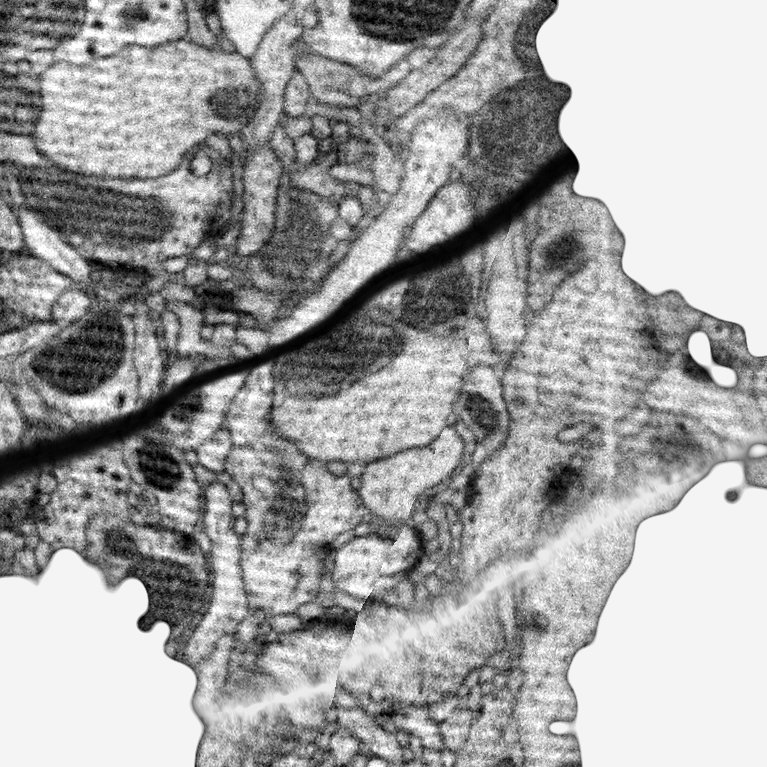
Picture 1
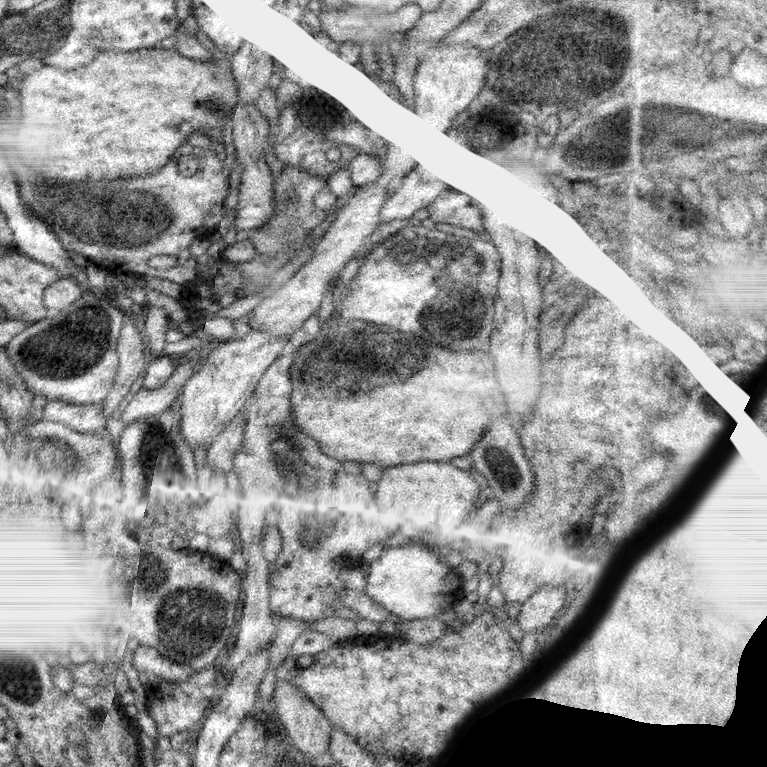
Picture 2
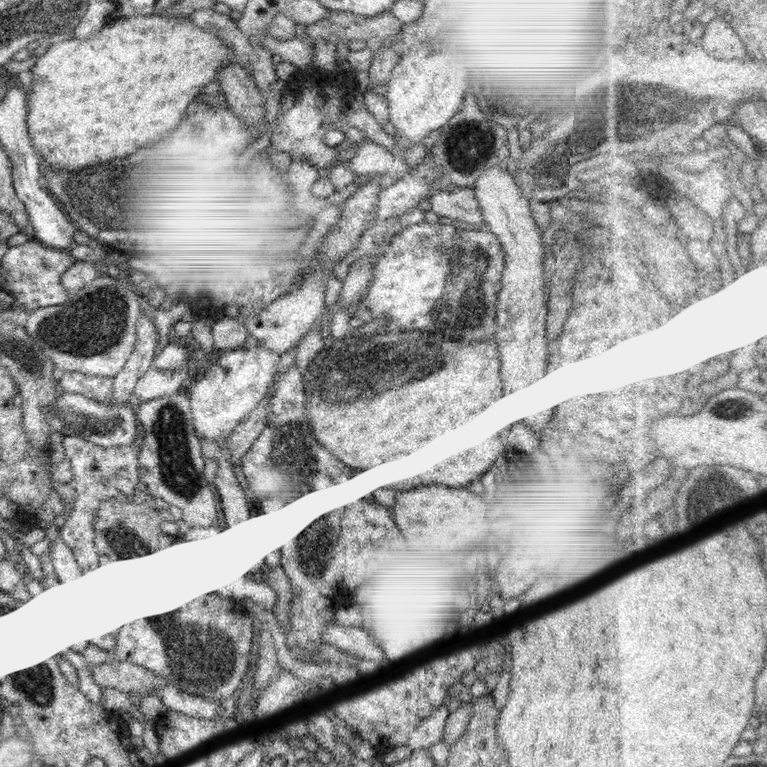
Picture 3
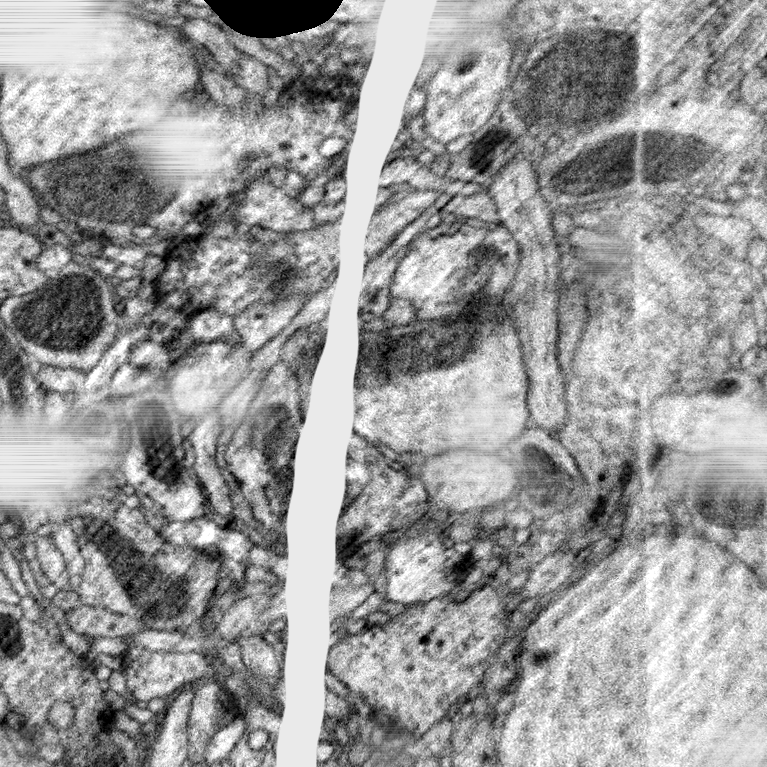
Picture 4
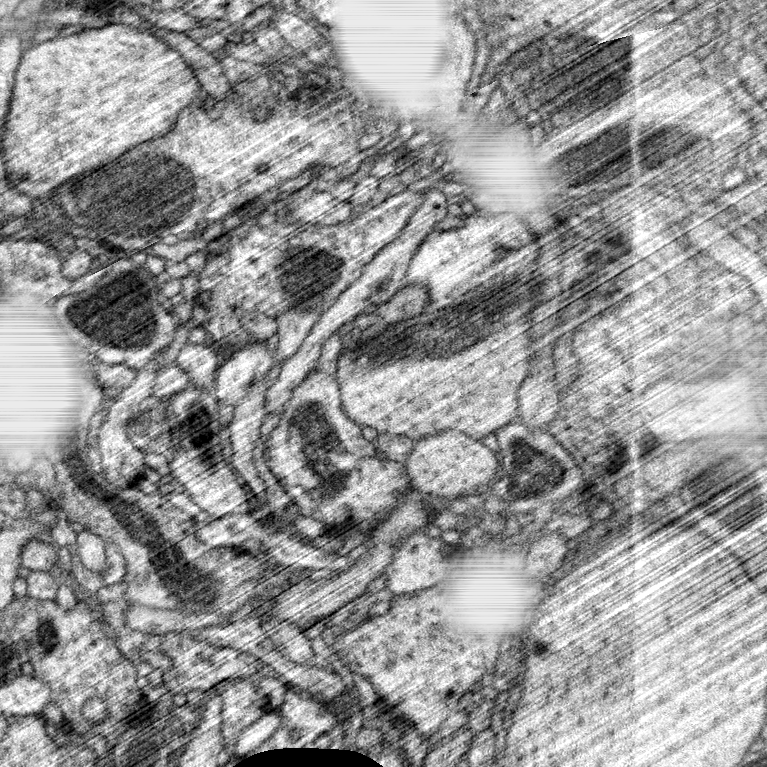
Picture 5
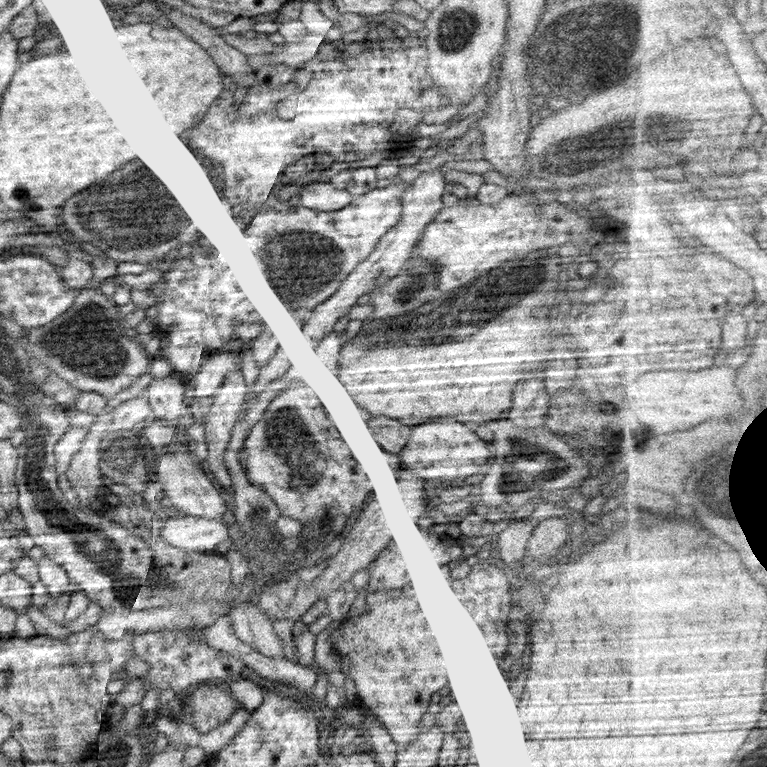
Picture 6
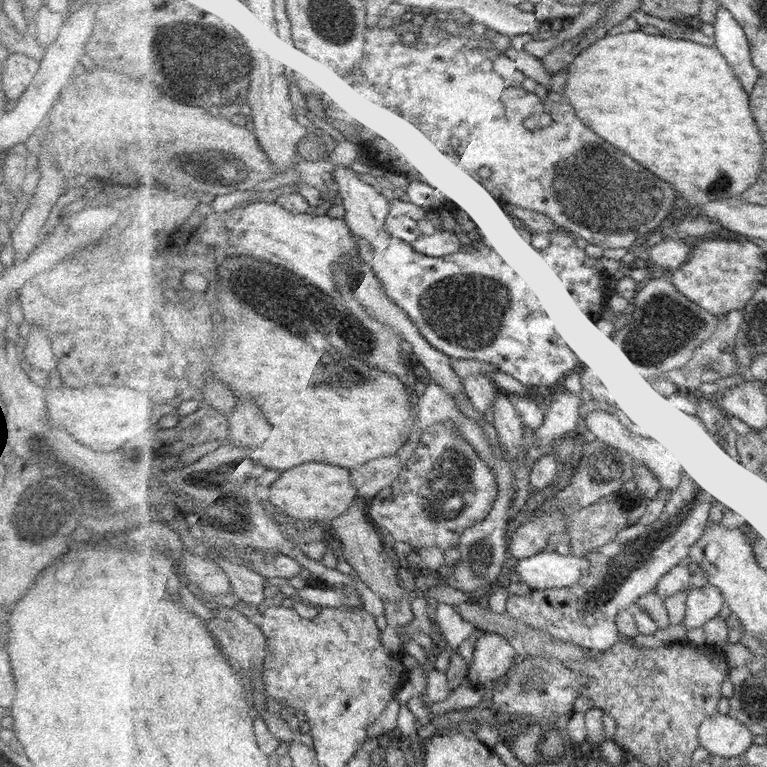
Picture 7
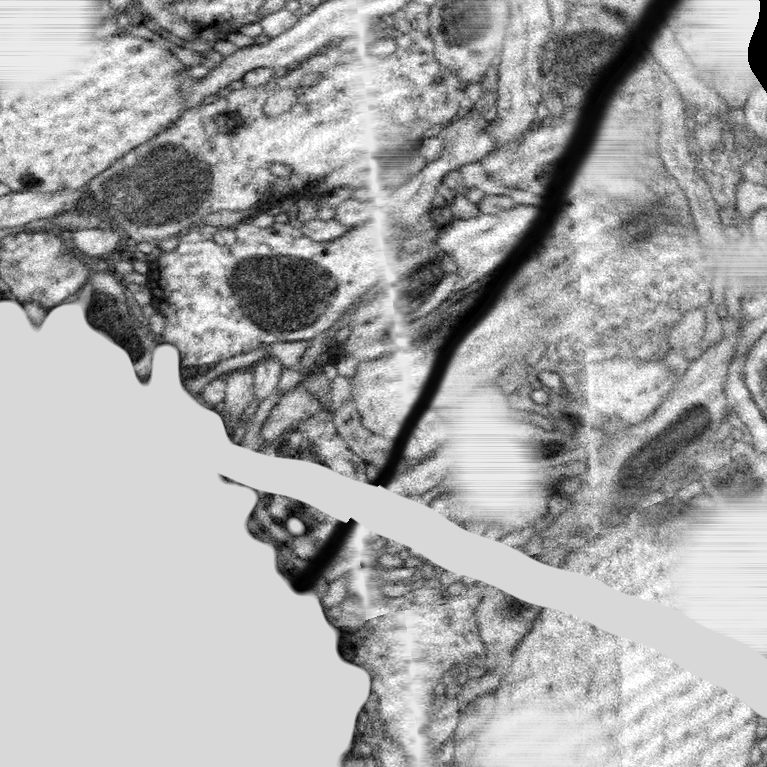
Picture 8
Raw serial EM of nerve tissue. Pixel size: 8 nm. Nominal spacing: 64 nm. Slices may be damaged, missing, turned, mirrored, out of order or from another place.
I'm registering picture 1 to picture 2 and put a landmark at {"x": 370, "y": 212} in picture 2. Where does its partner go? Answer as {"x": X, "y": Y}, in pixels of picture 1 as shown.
{"x": 384, "y": 247}

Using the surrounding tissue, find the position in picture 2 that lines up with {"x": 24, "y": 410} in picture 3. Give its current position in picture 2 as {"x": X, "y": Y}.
{"x": 8, "y": 448}

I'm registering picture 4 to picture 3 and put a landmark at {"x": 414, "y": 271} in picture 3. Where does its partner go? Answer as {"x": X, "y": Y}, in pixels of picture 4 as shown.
{"x": 426, "y": 267}

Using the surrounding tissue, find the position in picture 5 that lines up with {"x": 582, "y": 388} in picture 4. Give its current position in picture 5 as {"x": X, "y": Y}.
{"x": 577, "y": 377}

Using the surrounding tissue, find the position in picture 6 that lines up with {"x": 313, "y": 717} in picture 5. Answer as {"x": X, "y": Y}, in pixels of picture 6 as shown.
{"x": 289, "y": 717}

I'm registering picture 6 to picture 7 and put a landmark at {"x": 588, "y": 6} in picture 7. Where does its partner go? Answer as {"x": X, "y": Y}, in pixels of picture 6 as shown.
{"x": 192, "y": 1}

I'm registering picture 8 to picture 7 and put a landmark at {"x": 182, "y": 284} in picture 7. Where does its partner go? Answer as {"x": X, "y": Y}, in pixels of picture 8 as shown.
{"x": 546, "y": 253}

